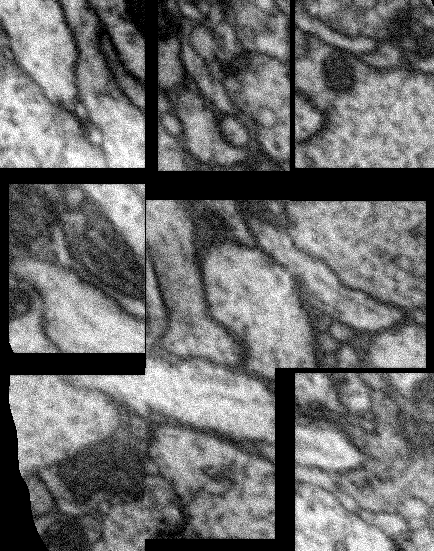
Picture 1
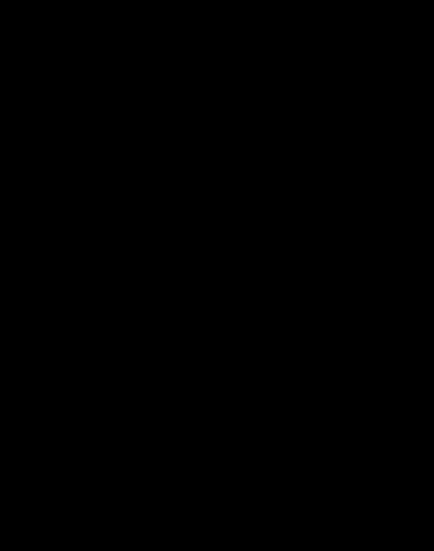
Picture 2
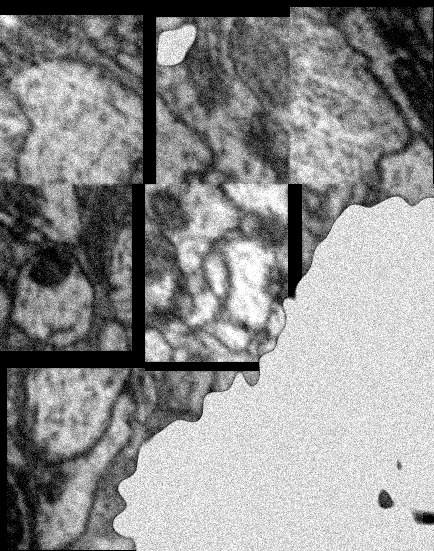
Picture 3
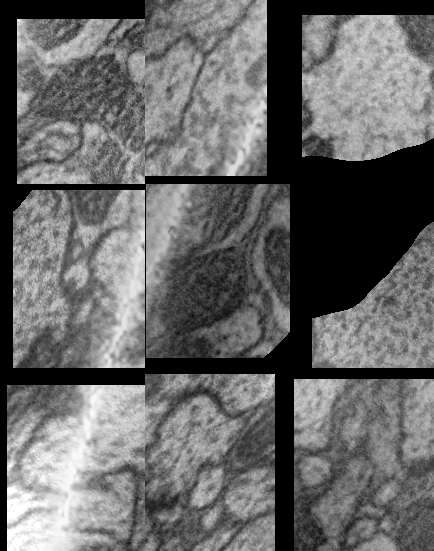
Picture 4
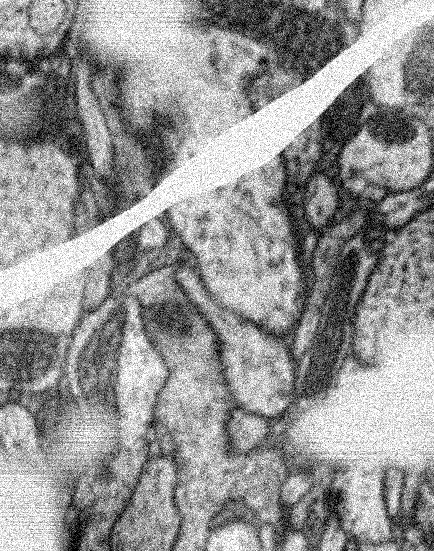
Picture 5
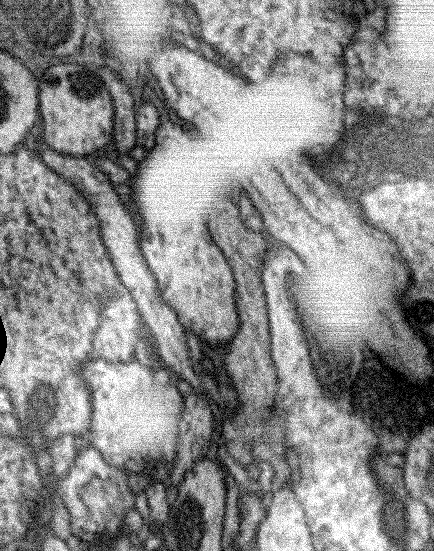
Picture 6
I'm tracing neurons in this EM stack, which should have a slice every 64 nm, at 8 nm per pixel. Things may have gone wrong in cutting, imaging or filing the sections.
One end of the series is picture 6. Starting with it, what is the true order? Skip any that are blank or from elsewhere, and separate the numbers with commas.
6, 1, 4, 5, 3

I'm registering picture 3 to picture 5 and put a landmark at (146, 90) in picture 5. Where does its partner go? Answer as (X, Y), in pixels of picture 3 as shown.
(108, 126)

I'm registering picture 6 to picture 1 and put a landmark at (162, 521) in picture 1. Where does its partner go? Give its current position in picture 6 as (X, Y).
(371, 64)

